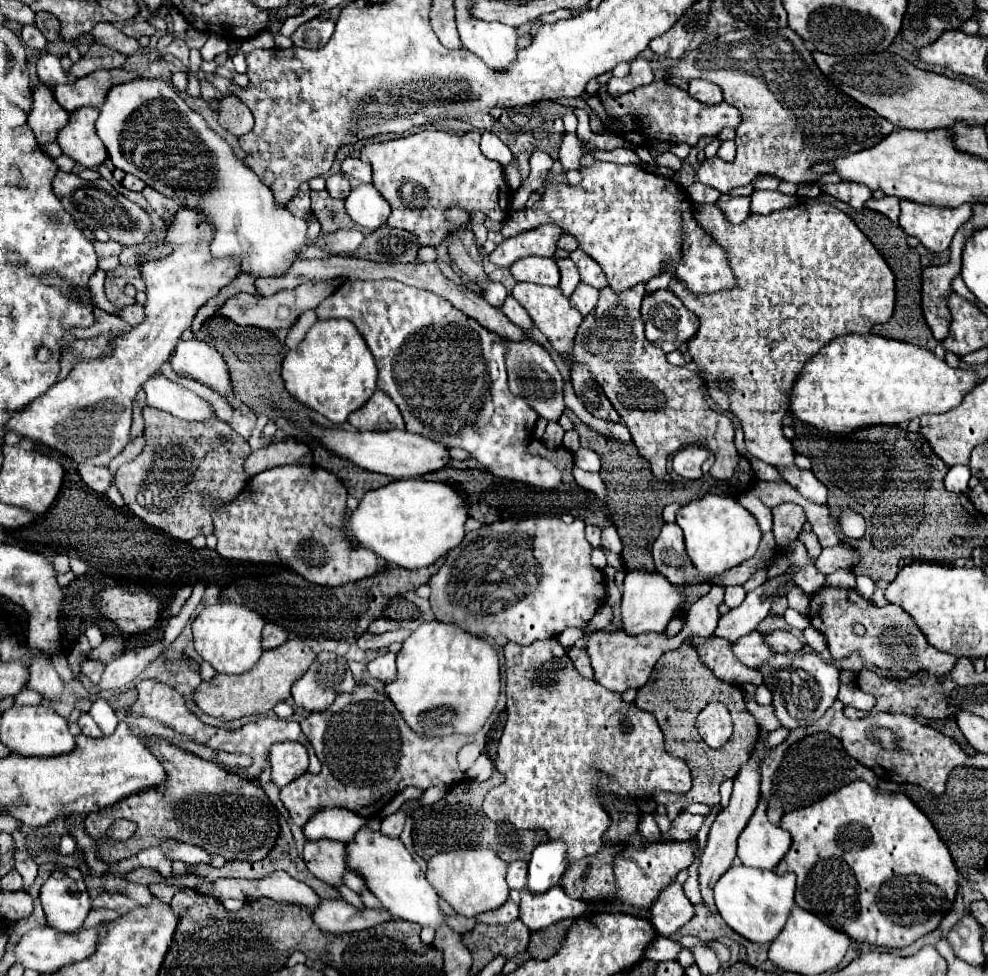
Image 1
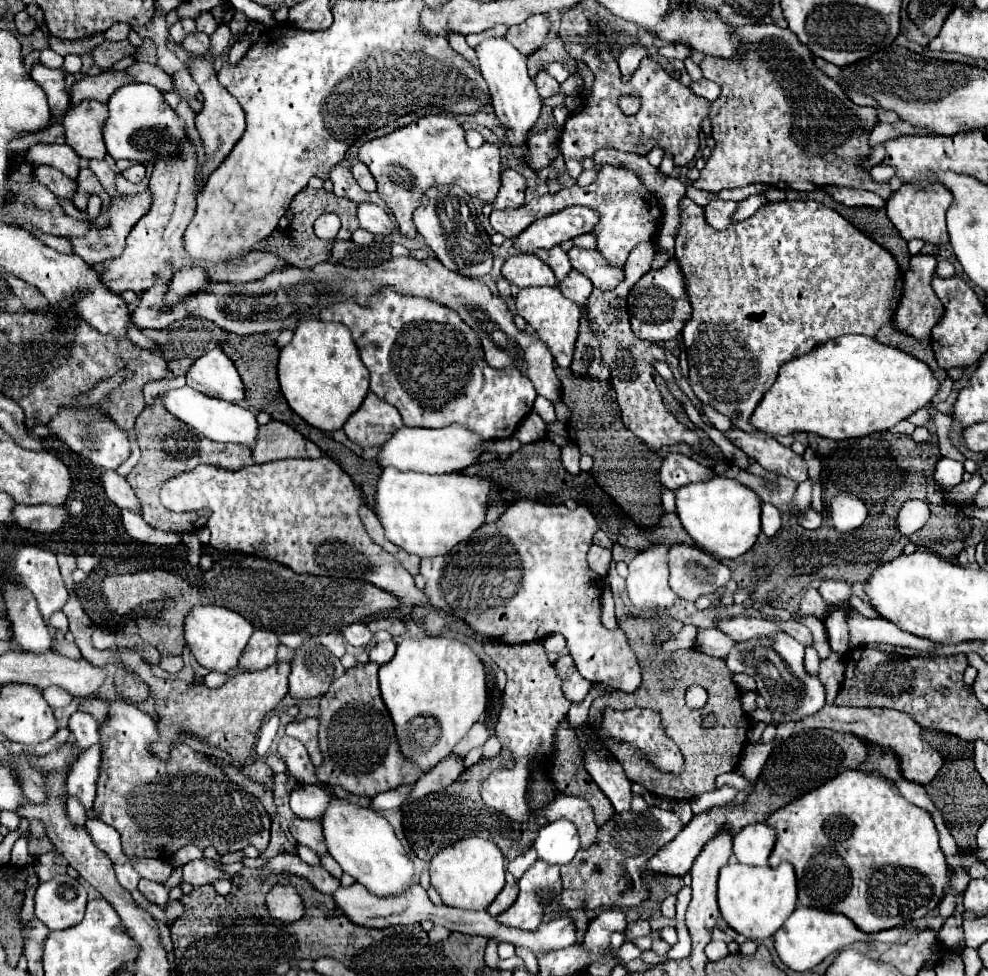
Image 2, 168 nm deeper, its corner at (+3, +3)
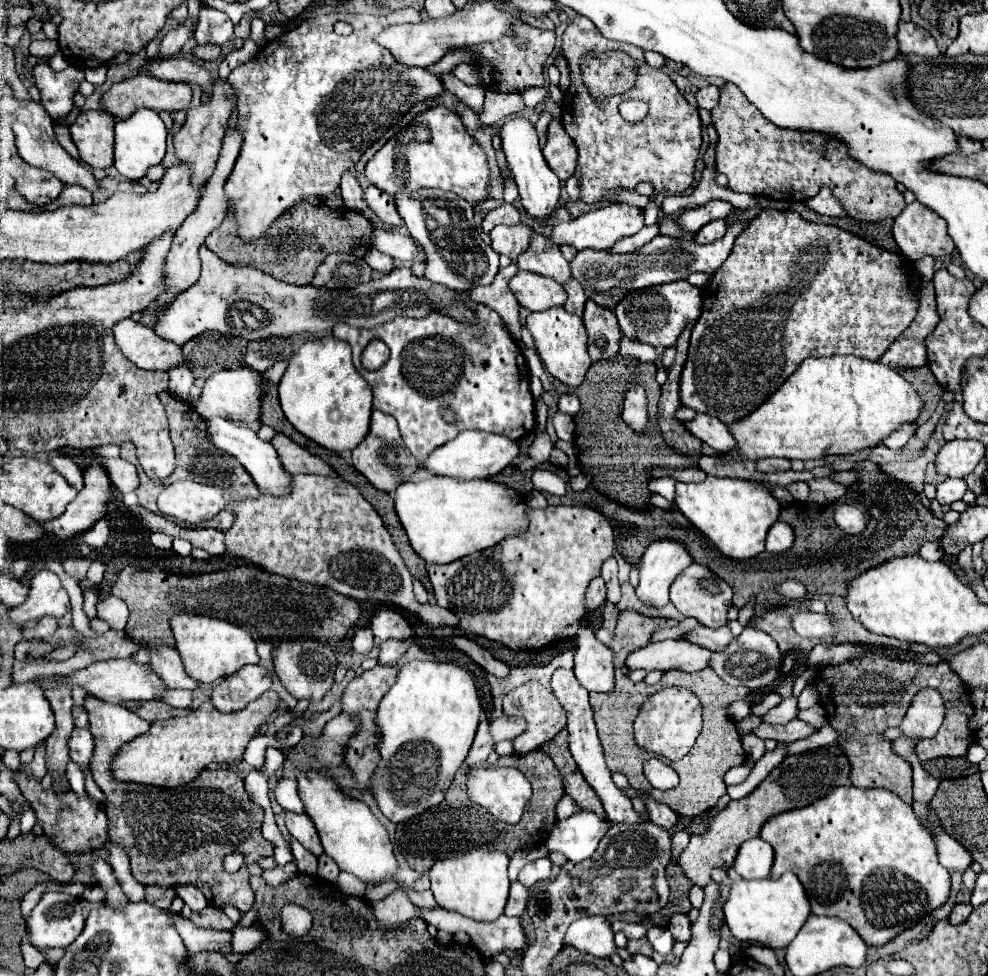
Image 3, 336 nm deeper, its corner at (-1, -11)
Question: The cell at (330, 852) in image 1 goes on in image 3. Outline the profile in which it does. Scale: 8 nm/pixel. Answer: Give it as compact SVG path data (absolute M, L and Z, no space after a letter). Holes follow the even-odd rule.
M288 812L286 814L286 828L314 856L322 856L324 854L322 844L320 844L320 838L318 838L318 832L314 828L314 822L306 814Z

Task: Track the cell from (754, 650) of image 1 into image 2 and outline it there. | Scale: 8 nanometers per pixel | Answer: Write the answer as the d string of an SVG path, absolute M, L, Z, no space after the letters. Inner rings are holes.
M700 628L694 640L694 650L708 656L718 656L718 658L726 658L726 654L730 652L730 646L734 646L734 640L726 638L726 634L722 634L716 628Z

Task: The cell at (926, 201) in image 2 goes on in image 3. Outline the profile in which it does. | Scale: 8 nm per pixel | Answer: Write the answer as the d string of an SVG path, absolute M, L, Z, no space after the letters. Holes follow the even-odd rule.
M914 200L894 220L894 240L902 254L910 260L922 256L942 258L954 252L954 242L946 232L946 222L922 202Z

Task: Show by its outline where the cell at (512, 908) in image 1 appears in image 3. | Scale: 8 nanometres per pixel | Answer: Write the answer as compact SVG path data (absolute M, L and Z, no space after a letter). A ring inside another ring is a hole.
M514 882L510 886L510 896L508 896L504 914L506 916L522 916L526 910L526 902L528 902L528 888L522 886L520 882Z

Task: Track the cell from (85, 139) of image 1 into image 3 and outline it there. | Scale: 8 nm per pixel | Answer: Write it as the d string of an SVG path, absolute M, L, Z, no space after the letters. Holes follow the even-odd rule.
M104 110L80 112L70 126L72 140L82 162L92 168L108 168L114 162L114 124L116 120Z

